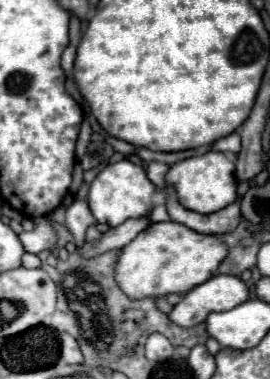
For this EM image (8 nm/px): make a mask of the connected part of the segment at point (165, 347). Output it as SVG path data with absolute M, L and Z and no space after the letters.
M152 333L146 341L146 357L154 363L162 363L172 359L174 355L174 347L170 345L170 341L166 337L162 337L160 333Z

